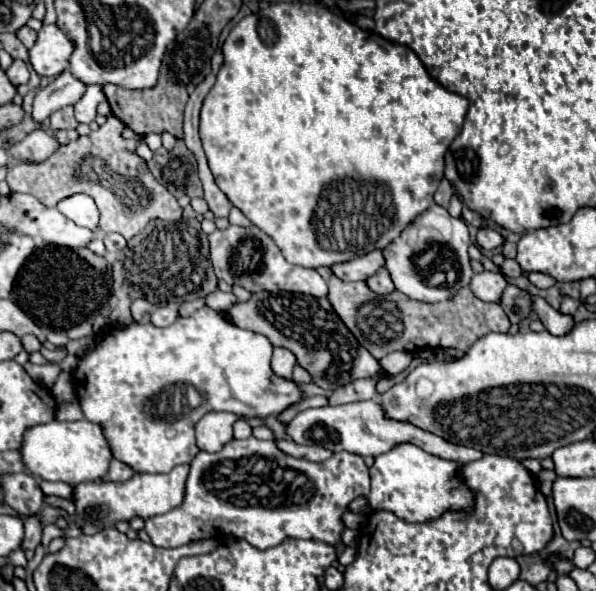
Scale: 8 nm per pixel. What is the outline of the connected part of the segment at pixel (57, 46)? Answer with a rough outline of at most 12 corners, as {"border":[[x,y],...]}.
{"border":[[42,25],[28,49],[40,77],[68,67],[74,45],[56,25]]}

